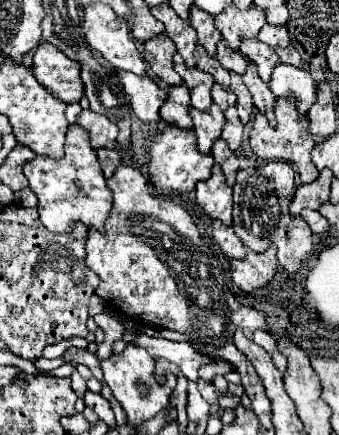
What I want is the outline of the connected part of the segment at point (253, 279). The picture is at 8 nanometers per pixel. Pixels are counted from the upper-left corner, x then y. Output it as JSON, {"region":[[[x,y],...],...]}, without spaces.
{"region":[[[267,248],[261,254],[249,252],[245,260],[231,260],[233,282],[247,294],[265,288],[269,280],[275,276],[275,270],[277,270],[275,248]]]}

